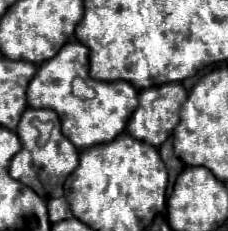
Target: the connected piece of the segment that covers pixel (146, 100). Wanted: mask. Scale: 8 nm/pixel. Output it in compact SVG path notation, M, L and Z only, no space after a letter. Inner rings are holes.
M179 82L141 90L139 106L127 124L127 132L151 146L161 146L179 124L179 110L185 98L187 92Z

